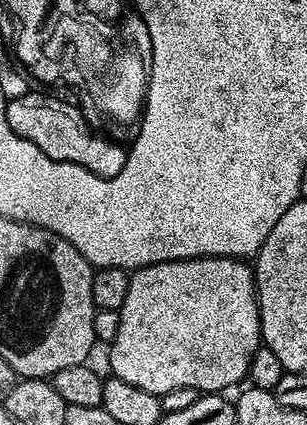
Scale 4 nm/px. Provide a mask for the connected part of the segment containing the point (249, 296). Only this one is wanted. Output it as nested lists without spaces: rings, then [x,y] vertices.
[[[209,255],[206,259],[179,259],[169,263],[159,263],[149,267],[139,267],[131,272],[130,290],[126,293],[126,301],[120,306],[120,324],[118,333],[110,345],[112,351],[108,355],[108,363],[112,366],[111,374],[117,379],[126,381],[130,385],[138,385],[138,389],[146,389],[155,395],[170,393],[170,389],[182,389],[189,387],[198,393],[224,393],[227,387],[235,383],[245,382],[250,361],[254,353],[262,345],[260,338],[260,305],[256,301],[256,276],[253,268],[242,259],[223,259]]]

